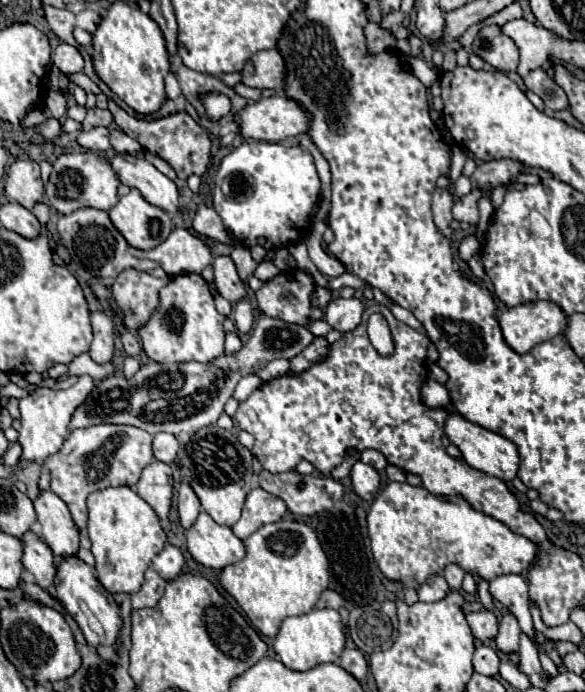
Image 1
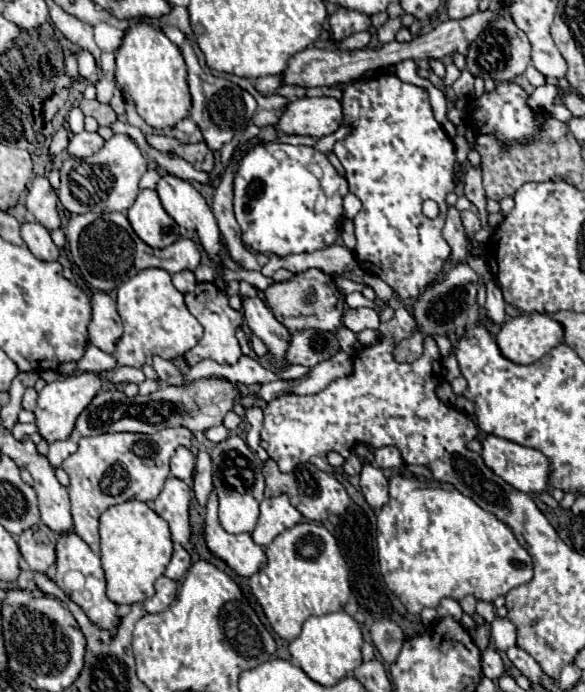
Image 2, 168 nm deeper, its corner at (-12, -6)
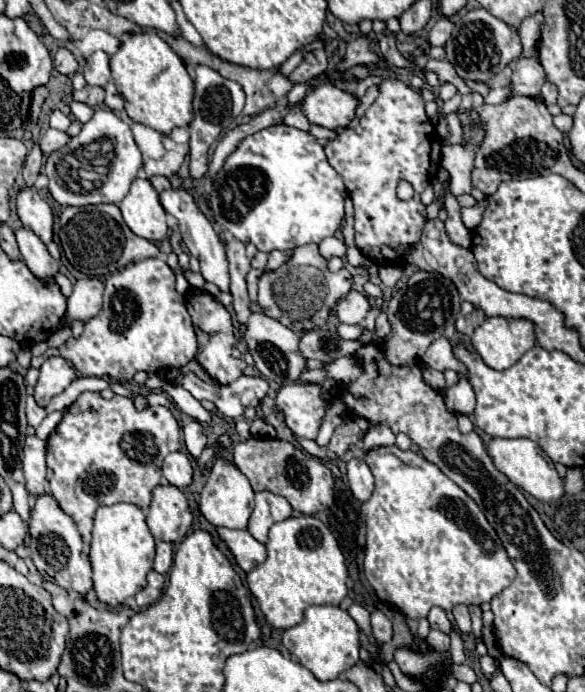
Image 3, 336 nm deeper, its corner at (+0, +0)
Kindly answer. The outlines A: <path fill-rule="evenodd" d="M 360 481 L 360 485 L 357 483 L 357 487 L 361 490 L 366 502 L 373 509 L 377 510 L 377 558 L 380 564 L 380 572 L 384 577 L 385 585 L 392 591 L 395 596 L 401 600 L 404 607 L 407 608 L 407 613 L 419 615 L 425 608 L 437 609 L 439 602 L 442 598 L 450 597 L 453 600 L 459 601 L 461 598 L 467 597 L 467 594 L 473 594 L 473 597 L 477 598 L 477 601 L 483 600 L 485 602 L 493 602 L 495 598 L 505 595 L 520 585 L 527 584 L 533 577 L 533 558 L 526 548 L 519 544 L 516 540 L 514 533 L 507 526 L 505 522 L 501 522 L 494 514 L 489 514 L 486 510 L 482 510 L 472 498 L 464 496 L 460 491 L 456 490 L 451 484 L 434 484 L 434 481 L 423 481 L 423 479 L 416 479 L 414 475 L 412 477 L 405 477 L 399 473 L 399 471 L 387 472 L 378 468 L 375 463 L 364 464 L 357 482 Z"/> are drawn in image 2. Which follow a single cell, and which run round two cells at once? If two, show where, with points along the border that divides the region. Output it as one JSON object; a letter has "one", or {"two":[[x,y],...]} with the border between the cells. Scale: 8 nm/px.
{"A":{"two":[[388,474],[388,498],[377,510]]}}

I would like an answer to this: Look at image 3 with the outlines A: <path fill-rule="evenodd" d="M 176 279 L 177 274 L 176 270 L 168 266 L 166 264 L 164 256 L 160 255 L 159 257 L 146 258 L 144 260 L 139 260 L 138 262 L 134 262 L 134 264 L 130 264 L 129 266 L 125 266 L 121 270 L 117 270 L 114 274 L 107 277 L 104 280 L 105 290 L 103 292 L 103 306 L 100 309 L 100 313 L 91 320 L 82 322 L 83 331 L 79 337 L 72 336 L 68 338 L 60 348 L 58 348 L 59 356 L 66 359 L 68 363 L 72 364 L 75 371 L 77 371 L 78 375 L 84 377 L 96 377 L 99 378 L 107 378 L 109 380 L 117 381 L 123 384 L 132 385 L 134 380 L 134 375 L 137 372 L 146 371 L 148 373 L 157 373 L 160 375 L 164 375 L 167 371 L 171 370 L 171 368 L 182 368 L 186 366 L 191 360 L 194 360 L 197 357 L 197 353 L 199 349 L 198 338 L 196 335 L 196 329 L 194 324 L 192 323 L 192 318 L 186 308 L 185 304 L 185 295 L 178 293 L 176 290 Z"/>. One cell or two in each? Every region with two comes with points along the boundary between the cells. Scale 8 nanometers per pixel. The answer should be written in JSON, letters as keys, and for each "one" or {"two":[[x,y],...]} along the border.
{"A":"one"}

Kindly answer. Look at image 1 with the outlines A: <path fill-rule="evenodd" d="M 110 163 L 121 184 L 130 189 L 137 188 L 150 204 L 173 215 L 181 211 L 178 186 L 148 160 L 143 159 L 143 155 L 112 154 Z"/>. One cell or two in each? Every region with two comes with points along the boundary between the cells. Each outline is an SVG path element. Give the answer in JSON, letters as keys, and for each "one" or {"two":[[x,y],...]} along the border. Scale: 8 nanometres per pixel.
{"A":"one"}

